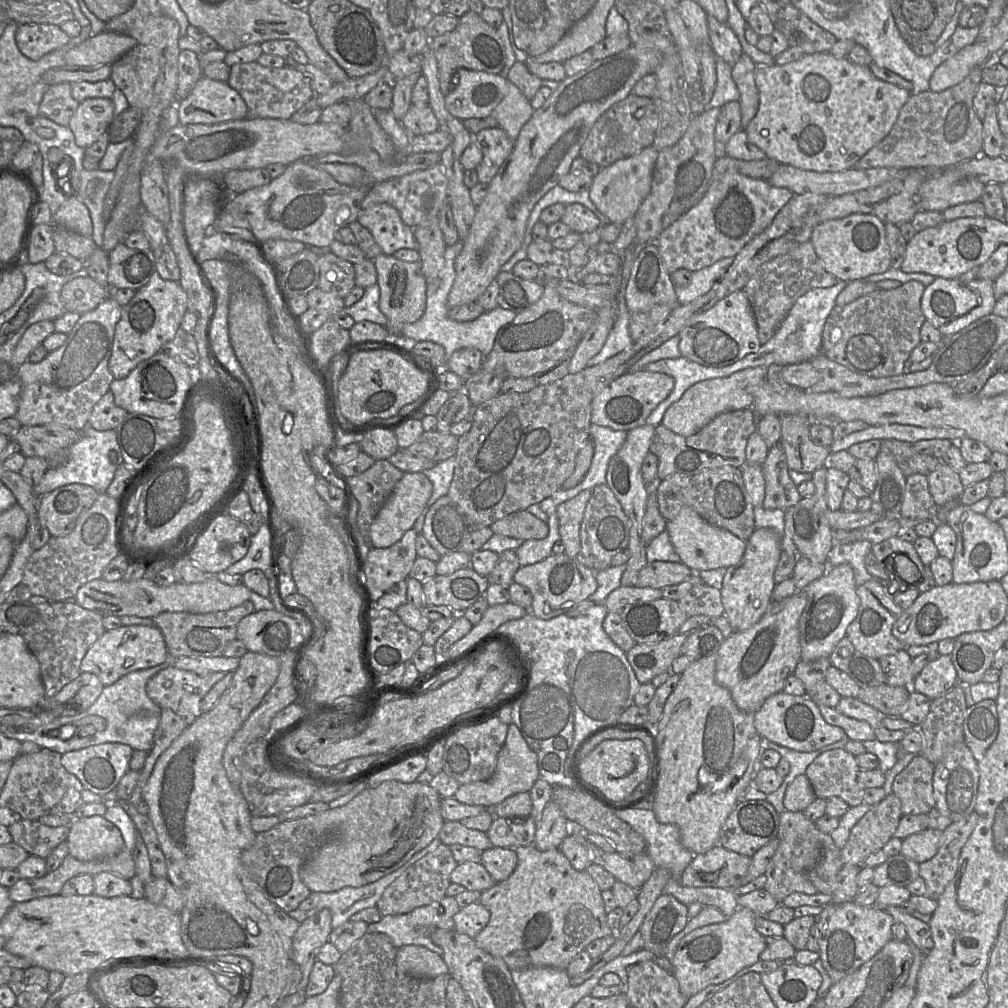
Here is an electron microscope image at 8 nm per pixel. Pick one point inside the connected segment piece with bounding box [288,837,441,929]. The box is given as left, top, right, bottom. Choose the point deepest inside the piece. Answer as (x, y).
(343, 903)

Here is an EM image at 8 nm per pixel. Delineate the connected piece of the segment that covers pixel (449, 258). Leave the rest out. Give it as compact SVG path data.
M459 239L455 244L446 246L444 252L445 264L438 279L427 284L425 312L416 322L405 324L401 331L401 334L411 341L432 341L443 346L447 361L455 350L465 347L477 348L485 357L493 349L499 329L513 321L517 314L512 310L497 306L493 310L484 311L472 321L458 322L449 317L450 307L447 304L447 298L456 277L456 257L461 252L463 244L463 240Z

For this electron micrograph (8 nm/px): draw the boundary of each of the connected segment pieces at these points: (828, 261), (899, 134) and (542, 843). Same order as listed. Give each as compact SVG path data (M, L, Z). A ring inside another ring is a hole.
M853 213L817 225L811 243L824 268L838 280L851 282L890 268L890 251L886 241L885 224L873 214Z
M975 66L963 81L941 92L927 90L911 93L900 109L889 134L863 155L852 168L947 169L980 156L983 148L983 124L975 112L973 99L982 82L981 72L982 66Z
M550 800L537 822L534 846L540 851L560 848L564 838L571 833L571 823L562 809Z

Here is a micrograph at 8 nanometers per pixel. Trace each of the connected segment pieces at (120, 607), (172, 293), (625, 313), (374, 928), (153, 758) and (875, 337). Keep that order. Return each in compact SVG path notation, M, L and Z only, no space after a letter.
M144 577L135 581L121 579L114 582L100 578L80 587L74 600L79 606L98 612L102 616L153 618L163 612L205 614L226 611L249 600L251 592L244 584L230 586L219 581L217 577L201 583L182 584L175 582L167 587L161 587L155 581Z
M154 271L149 282L138 289L134 297L122 307L121 318L115 326L112 352L108 367L115 379L125 378L140 362L147 360L171 341L180 328L184 314L188 311L188 298L178 281L164 280Z
M625 289L616 292L617 317L602 349L587 362L587 367L595 366L629 348L634 342L629 333L630 312L625 302Z
M446 895L439 902L406 914L382 916L379 922L368 925L367 933L387 935L396 948L417 945L442 956L442 948L432 942L430 935L437 928L455 929L453 917L459 910L456 899Z
M161 708L158 727L155 731L151 748L147 751L145 763L140 770L140 776L128 800L137 805L142 799L142 791L148 782L153 767L159 756L186 729L184 719L170 709Z
M911 280L894 289L877 289L844 306L835 305L823 328L822 353L830 360L860 375L882 378L905 373L906 361L922 342L920 330L926 321L921 309L924 289L925 286L921 282Z

